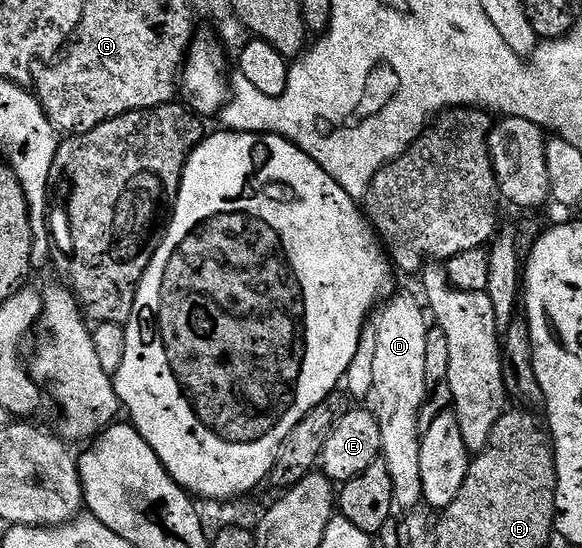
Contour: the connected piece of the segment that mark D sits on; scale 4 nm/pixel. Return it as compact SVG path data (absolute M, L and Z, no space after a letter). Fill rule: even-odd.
M396 294L378 312L380 315L377 320L377 353L373 360L373 385L375 386L373 399L379 402L377 418L383 446L381 459L387 464L389 477L393 477L395 506L399 509L420 506L423 503L419 411L423 407L423 402L427 400L425 337L429 326L429 315L424 304L420 303L411 295Z

